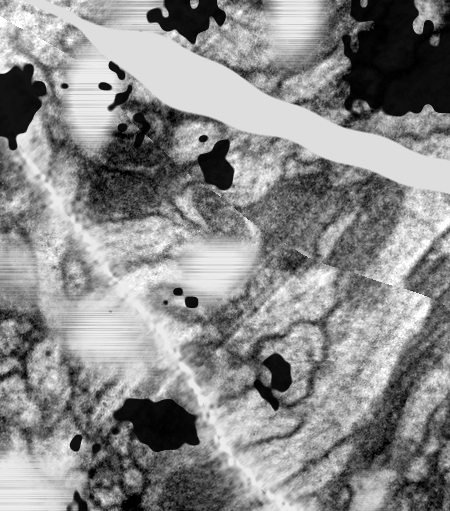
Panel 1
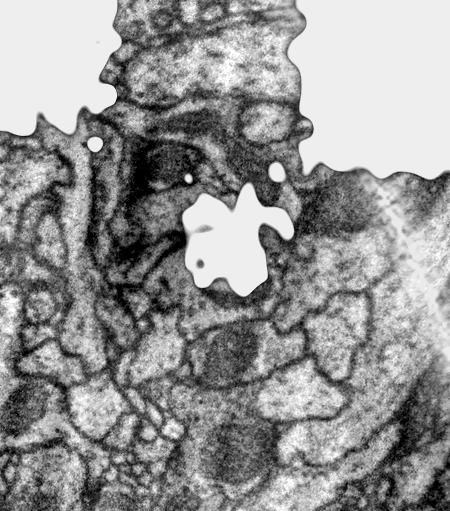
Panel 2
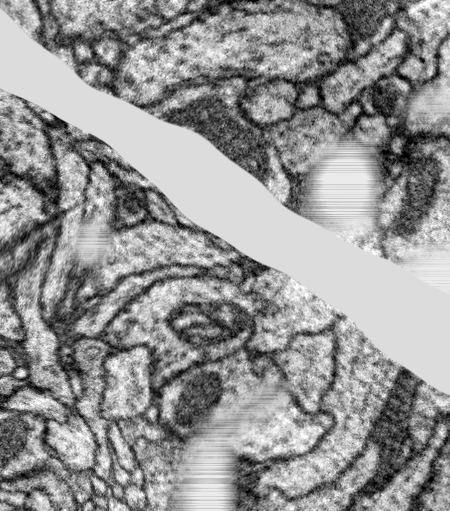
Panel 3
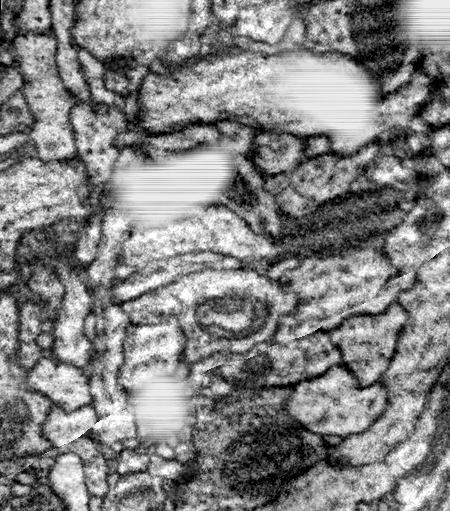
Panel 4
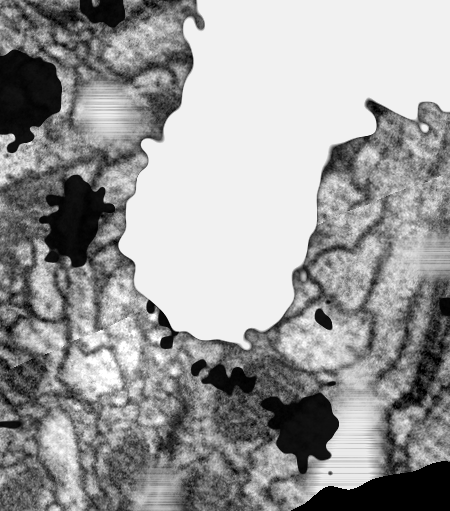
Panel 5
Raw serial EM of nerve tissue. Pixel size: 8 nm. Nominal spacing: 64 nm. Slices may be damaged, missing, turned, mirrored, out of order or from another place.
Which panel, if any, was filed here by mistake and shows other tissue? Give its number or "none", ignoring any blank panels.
none

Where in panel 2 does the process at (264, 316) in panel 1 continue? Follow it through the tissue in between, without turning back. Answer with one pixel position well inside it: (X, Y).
(320, 265)

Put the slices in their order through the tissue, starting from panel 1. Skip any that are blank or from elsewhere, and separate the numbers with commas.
1, 2, 3, 4, 5

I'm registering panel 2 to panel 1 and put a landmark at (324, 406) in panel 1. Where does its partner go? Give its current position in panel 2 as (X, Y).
(364, 390)

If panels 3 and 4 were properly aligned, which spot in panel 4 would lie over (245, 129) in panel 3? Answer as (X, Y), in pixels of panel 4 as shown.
(244, 177)

